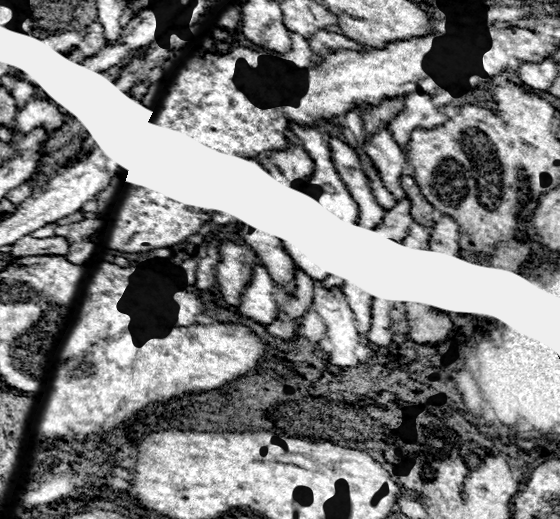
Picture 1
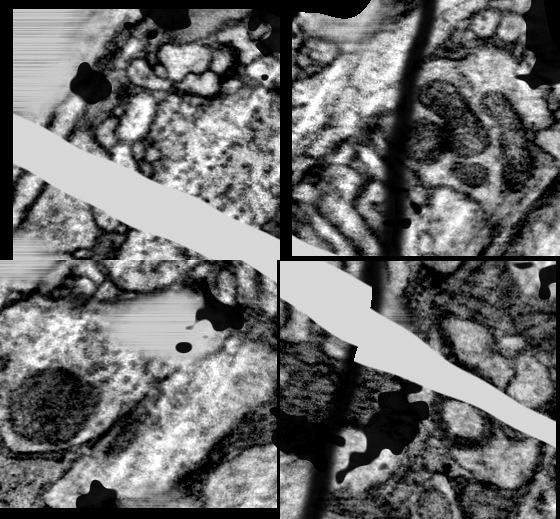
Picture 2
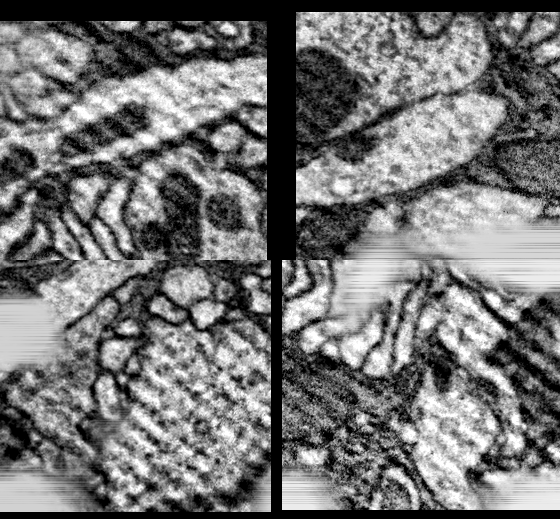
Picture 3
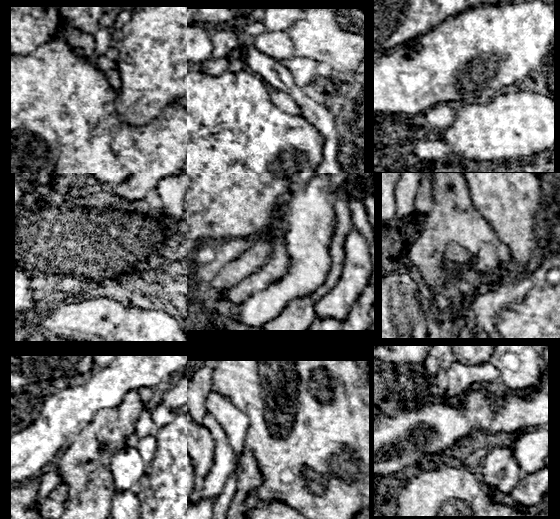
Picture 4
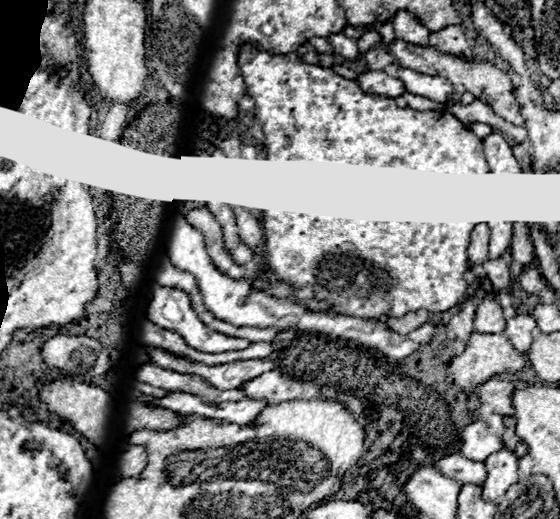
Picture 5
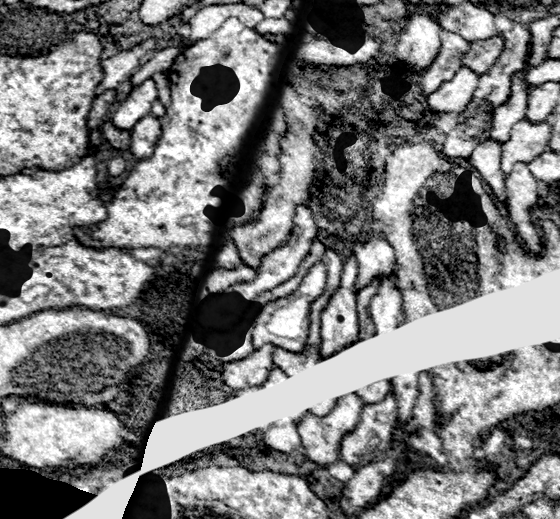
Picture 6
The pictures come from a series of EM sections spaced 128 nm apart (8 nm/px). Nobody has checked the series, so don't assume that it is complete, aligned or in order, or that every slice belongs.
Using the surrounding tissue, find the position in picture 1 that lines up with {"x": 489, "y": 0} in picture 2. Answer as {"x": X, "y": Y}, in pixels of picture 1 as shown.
{"x": 545, "y": 63}

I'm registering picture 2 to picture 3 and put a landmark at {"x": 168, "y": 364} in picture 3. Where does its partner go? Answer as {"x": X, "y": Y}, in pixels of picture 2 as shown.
{"x": 180, "y": 131}

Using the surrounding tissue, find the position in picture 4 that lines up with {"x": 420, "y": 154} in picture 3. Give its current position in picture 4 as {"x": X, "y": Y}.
{"x": 491, "y": 54}

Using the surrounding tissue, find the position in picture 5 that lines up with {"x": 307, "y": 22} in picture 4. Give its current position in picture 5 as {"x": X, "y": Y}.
{"x": 505, "y": 357}

